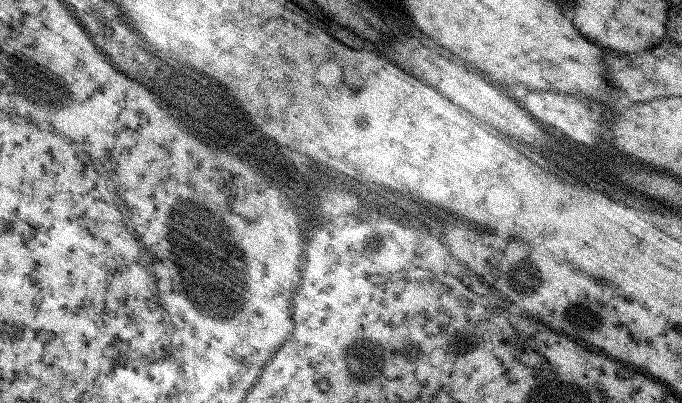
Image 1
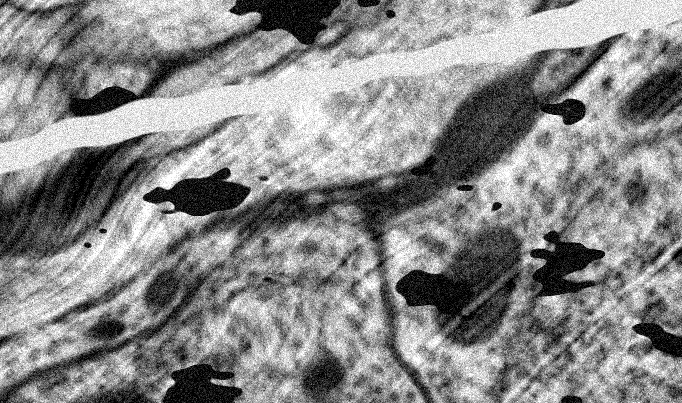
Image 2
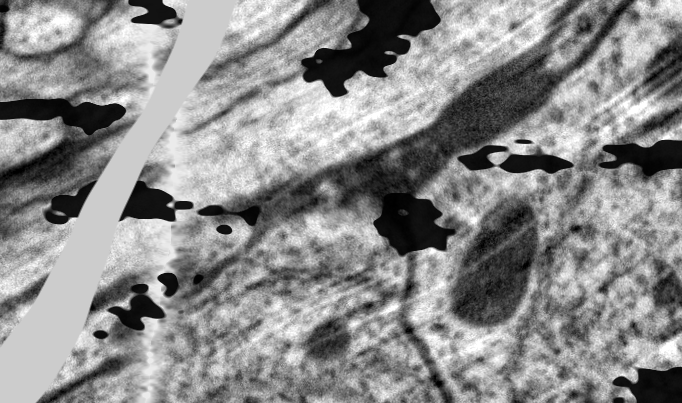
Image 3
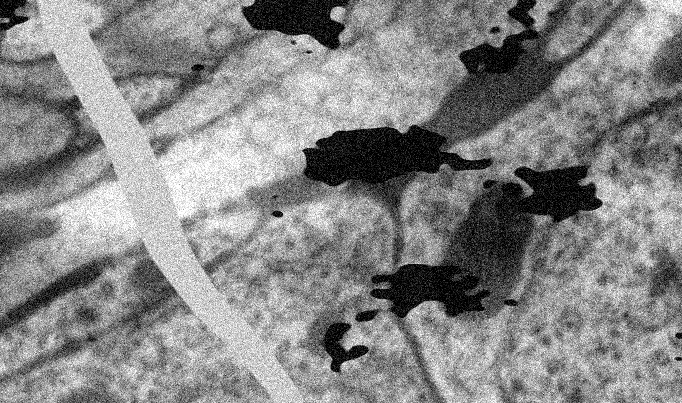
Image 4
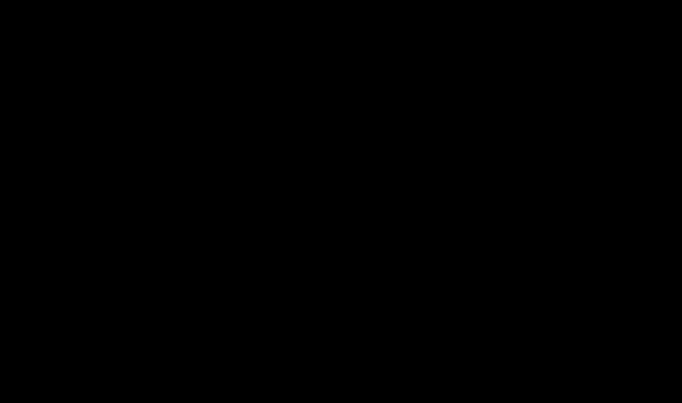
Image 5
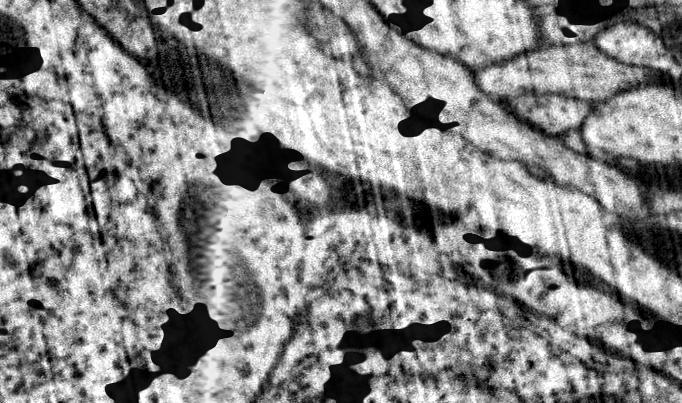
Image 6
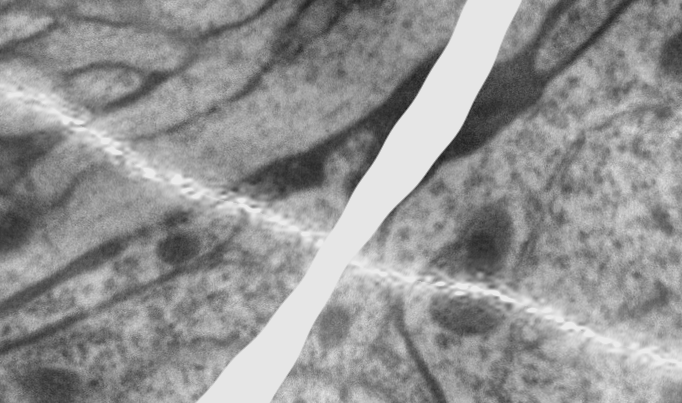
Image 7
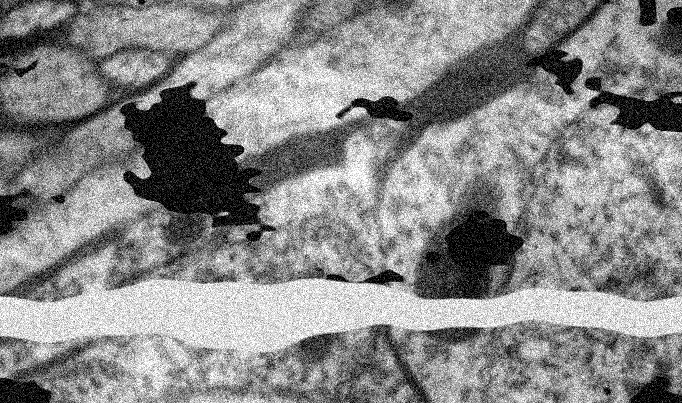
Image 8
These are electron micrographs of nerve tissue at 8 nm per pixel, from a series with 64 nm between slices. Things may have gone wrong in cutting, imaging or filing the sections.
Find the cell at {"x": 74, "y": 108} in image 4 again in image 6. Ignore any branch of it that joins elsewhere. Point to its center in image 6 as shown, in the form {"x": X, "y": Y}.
{"x": 555, "y": 114}

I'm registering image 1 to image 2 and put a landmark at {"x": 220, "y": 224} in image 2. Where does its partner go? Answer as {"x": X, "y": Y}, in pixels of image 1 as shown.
{"x": 462, "y": 220}

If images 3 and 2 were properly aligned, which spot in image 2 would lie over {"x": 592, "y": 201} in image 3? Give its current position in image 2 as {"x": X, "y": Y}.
{"x": 578, "y": 229}

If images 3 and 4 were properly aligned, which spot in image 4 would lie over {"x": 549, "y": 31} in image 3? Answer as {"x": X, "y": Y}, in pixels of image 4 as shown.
{"x": 550, "y": 23}

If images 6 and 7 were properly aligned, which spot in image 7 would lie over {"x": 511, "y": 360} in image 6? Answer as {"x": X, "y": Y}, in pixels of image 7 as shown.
{"x": 156, "y": 337}

